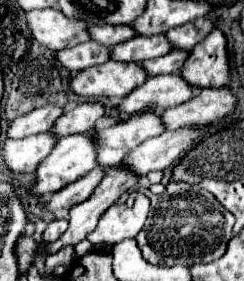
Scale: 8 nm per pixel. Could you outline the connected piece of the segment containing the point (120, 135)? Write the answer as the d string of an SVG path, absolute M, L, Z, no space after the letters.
M143 112L133 114L129 120L119 122L117 126L97 130L95 138L99 144L99 164L101 166L119 166L119 162L147 138L155 138L165 132L165 124L159 114Z

